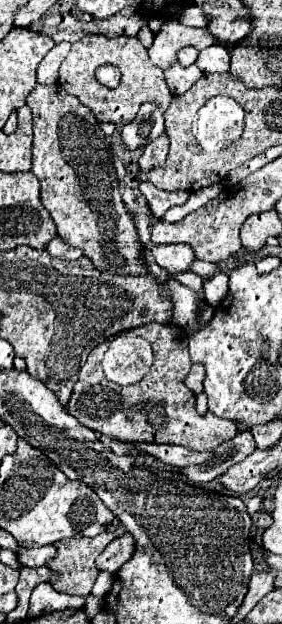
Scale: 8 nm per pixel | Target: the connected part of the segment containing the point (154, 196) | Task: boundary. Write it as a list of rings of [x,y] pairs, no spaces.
[[[142,182],[140,192],[148,200],[148,206],[150,206],[150,212],[154,214],[154,218],[160,218],[166,210],[170,210],[176,204],[184,204],[188,200],[188,194],[190,194],[186,190],[164,192],[164,190],[158,190],[156,186],[152,186],[150,182]]]

